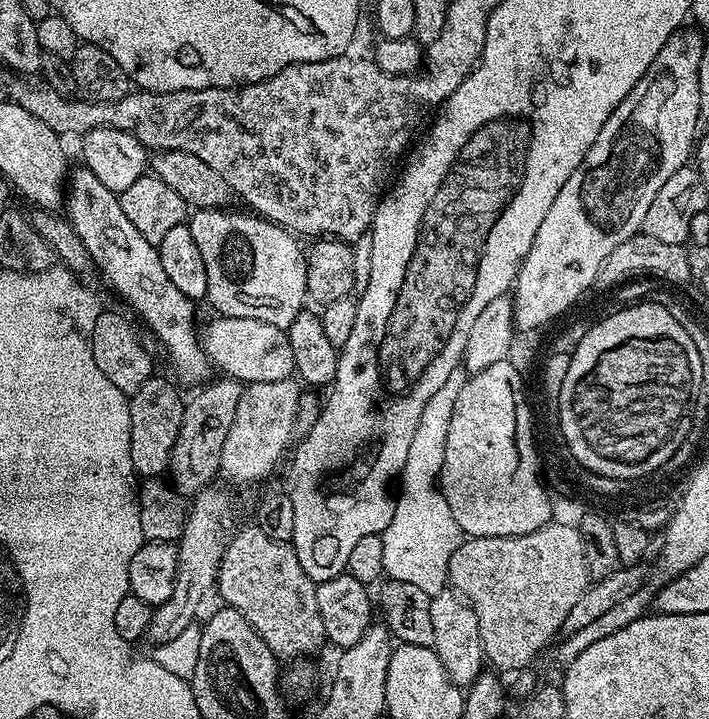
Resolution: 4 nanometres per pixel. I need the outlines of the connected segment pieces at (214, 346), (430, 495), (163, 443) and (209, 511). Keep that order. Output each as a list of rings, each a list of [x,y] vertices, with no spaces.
[[[217,315],[202,328],[202,345],[208,359],[218,369],[221,368],[225,377],[243,382],[245,385],[257,384],[258,382],[278,382],[287,380],[296,371],[296,359],[294,350],[288,341],[287,331],[278,326],[270,326],[270,322],[258,322],[254,318],[230,318],[229,316]]]
[[[457,370],[442,382],[434,393],[434,398],[426,402],[426,410],[422,410],[422,418],[418,418],[418,427],[414,429],[414,439],[410,441],[410,450],[406,453],[406,466],[400,472],[398,491],[395,493],[396,509],[394,518],[390,518],[390,526],[382,533],[382,566],[384,576],[398,582],[411,582],[426,593],[437,596],[449,587],[448,567],[454,550],[458,550],[462,533],[458,522],[454,522],[454,514],[450,514],[450,506],[446,506],[446,498],[440,490],[440,471],[446,458],[446,433],[450,430],[450,414],[454,414],[454,402],[458,402],[458,394],[462,390],[466,376]]]
[[[153,374],[129,399],[130,406],[130,462],[134,462],[137,477],[163,477],[168,472],[168,463],[174,450],[174,442],[178,438],[178,430],[184,417],[185,397],[180,397],[181,389],[171,379],[160,374]]]
[[[209,486],[191,497],[190,507],[187,509],[185,528],[181,532],[176,550],[178,570],[174,578],[174,590],[170,590],[170,598],[166,602],[155,605],[152,609],[150,626],[146,633],[149,645],[173,641],[186,630],[187,627],[197,623],[196,615],[200,612],[200,603],[208,591],[216,588],[216,576],[220,572],[220,563],[224,557],[228,543],[231,542],[233,533],[228,528],[230,520],[236,514],[232,505],[232,496],[229,489]]]

